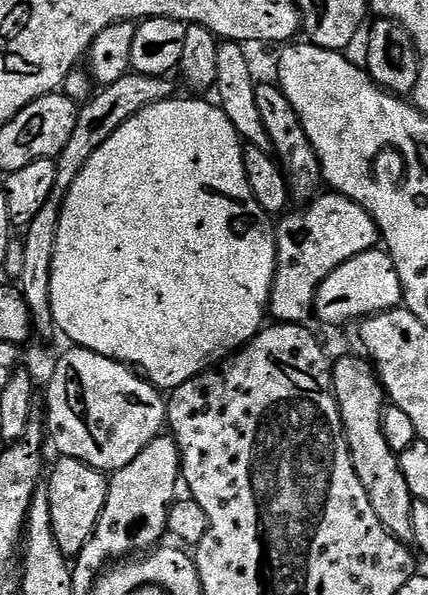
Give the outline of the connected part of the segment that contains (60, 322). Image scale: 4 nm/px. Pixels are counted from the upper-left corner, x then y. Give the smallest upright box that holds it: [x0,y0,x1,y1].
[50,96,276,392]

